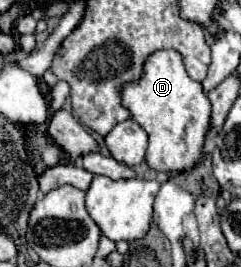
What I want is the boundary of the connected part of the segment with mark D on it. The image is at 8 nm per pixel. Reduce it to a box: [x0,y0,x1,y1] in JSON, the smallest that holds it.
[119,49,211,173]

